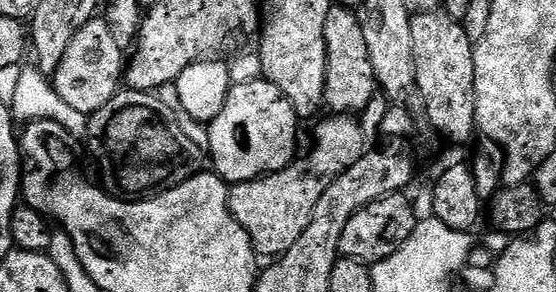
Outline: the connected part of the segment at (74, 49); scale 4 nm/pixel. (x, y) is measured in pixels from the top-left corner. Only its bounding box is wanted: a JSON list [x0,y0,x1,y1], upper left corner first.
[52,18,124,118]

